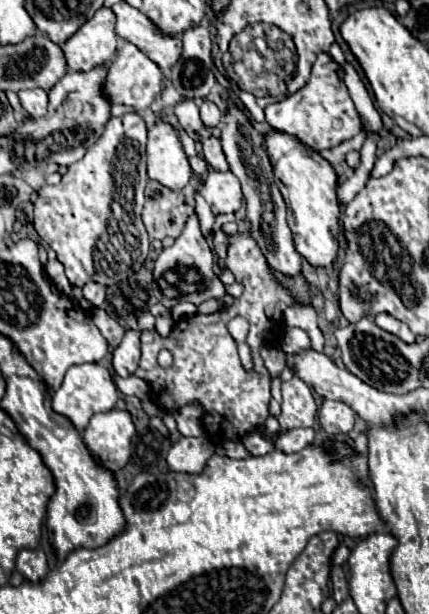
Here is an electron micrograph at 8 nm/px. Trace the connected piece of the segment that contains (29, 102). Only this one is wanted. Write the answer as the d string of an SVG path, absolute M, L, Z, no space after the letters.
M27 89L27 91L19 91L17 95L23 109L31 117L43 117L47 113L47 93L43 89Z

